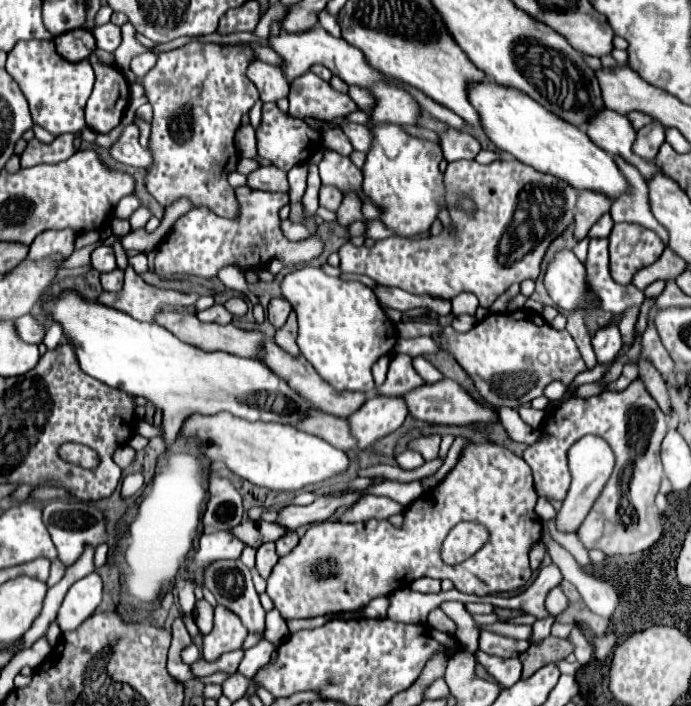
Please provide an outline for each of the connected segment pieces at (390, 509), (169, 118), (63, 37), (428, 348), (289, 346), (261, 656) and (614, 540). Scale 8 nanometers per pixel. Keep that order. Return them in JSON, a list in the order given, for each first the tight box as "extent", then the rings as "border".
[{"extent":[340,496,404,522],"border":[[[360,496],[350,508],[346,508],[340,516],[340,522],[362,522],[362,520],[370,520],[370,518],[390,518],[392,514],[400,514],[404,508],[390,500],[390,498],[382,498],[382,496]]]},{"extent":[124,40,258,220],"border":[[[192,40],[180,48],[158,54],[156,66],[142,78],[136,78],[130,70],[124,72],[128,84],[138,82],[144,88],[148,102],[154,108],[150,152],[154,156],[154,168],[146,176],[148,192],[164,206],[180,196],[188,196],[194,206],[208,206],[220,218],[236,220],[240,216],[240,204],[234,196],[234,188],[228,184],[226,176],[234,172],[238,162],[238,152],[234,146],[236,130],[240,120],[258,100],[256,86],[248,80],[246,70],[256,60],[254,50],[248,44],[214,44]]]},{"extent":[54,28,96,62],"border":[[[76,28],[76,30],[56,36],[54,44],[56,44],[56,52],[70,62],[84,60],[96,50],[96,42],[94,42],[92,32],[82,30],[82,28]]]},{"extent":[396,336,440,358],"border":[[[420,336],[420,338],[414,338],[414,340],[398,340],[398,346],[396,346],[396,352],[404,352],[404,354],[410,354],[412,358],[414,356],[422,356],[422,354],[430,354],[430,352],[440,352],[440,344],[434,342],[432,338],[426,338],[426,336]]]},{"extent":[274,314,300,354],"border":[[[290,314],[288,316],[288,322],[282,326],[282,328],[278,328],[276,330],[276,336],[274,336],[274,342],[282,348],[282,350],[286,350],[286,352],[290,352],[290,354],[300,354],[300,350],[298,350],[298,346],[296,346],[296,316],[294,314]]]},{"extent":[238,640,272,678],"border":[[[260,640],[256,646],[252,646],[250,650],[244,652],[238,672],[246,678],[254,678],[254,674],[270,662],[270,654],[272,654],[272,644],[268,640]]]},{"extent":[522,380,666,556],"border":[[[634,380],[622,392],[602,392],[590,398],[570,396],[566,402],[546,412],[540,432],[540,440],[528,446],[522,458],[534,472],[536,494],[550,500],[564,500],[568,494],[572,476],[566,454],[576,440],[586,434],[596,434],[610,444],[616,456],[610,480],[578,530],[578,538],[586,550],[598,548],[606,556],[628,556],[644,552],[660,540],[662,520],[654,498],[664,478],[660,444],[666,434],[666,416],[642,382]]]}]

